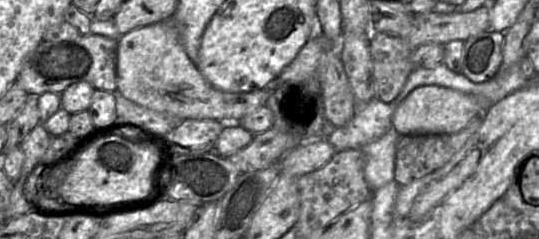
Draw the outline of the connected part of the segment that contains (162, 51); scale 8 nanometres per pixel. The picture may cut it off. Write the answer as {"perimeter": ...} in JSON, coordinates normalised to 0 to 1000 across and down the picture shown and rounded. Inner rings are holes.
{"perimeter":[[[317,71],[224,146],[215,234],[217,381],[234,414],[280,460],[345,498],[447,502],[456,477],[494,444],[497,372],[456,389],[397,368],[349,238],[332,126]]]}

